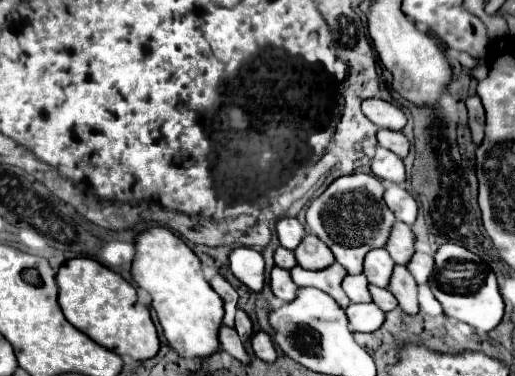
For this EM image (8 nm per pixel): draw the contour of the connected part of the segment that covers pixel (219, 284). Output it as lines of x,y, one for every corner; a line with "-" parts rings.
223,277
211,279
211,287
213,287
213,291
223,299
223,303
225,303
225,317
223,317
223,323
225,323
227,327
233,327
235,309
237,309
237,291
235,291

